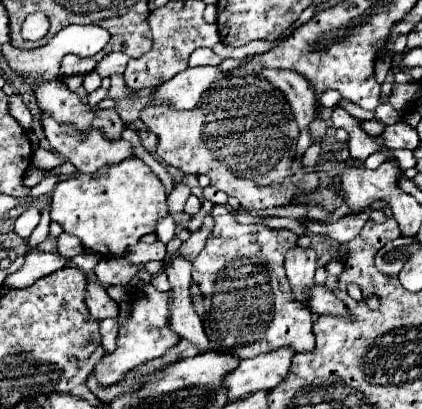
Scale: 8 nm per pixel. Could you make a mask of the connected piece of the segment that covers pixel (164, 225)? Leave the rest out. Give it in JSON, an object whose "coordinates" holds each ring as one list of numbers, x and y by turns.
{"coordinates":[[167,216,156,225,156,235,164,244,167,244,175,234,175,223,171,216]]}

